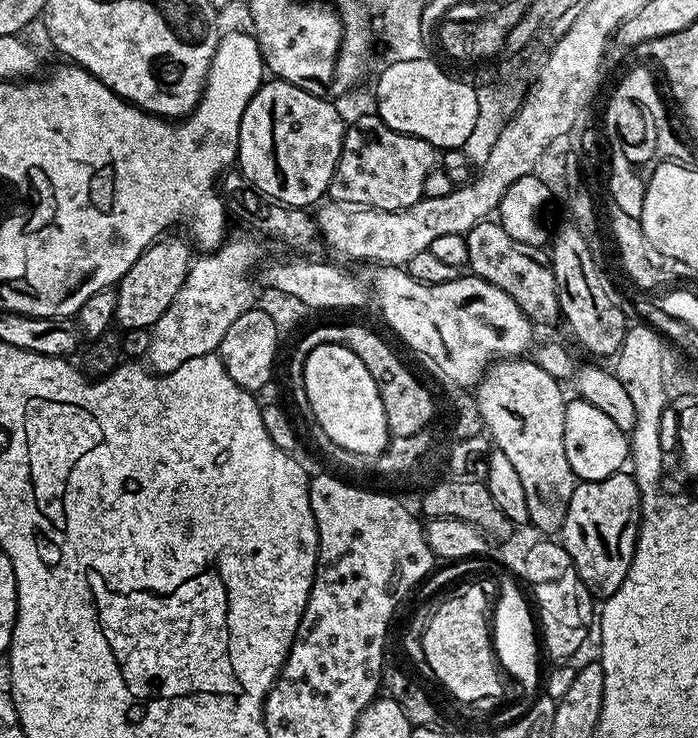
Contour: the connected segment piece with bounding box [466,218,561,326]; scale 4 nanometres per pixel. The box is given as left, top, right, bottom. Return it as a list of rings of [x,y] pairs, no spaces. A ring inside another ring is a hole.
[[[489,218],[478,222],[466,233],[466,250],[468,251],[467,267],[470,269],[471,275],[490,282],[490,286],[498,286],[498,290],[502,290],[502,294],[508,294],[527,314],[533,325],[552,324],[555,320],[561,319],[556,275],[553,274],[551,267],[545,261],[543,264],[538,257],[531,256],[528,253],[531,251],[522,242],[510,238],[510,234],[506,234],[506,230],[495,219]]]

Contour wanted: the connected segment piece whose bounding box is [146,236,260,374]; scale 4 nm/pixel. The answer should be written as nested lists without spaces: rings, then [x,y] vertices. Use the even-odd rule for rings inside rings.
[[[244,236],[232,239],[225,239],[219,248],[193,259],[182,290],[174,294],[174,302],[166,306],[166,314],[162,314],[162,318],[152,325],[152,341],[146,357],[151,371],[157,374],[173,372],[182,366],[182,362],[190,362],[190,358],[202,358],[216,352],[222,338],[226,338],[226,330],[230,330],[234,321],[242,318],[242,314],[249,312],[257,303],[257,285],[254,280],[252,285],[247,272],[248,268],[257,267],[260,248]]]

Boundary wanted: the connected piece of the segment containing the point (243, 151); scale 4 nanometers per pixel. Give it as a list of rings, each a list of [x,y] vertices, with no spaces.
[[[269,79],[260,85],[254,98],[250,98],[250,106],[246,106],[246,114],[242,114],[240,141],[236,151],[238,169],[261,197],[278,204],[287,204],[289,208],[311,209],[325,199],[340,157],[340,148],[344,144],[345,131],[345,121],[340,119],[331,99],[310,94],[285,80]]]

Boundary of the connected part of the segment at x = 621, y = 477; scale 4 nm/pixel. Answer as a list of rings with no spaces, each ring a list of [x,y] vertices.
[[[627,471],[616,472],[610,478],[577,483],[566,510],[562,543],[593,597],[610,597],[622,586],[636,549],[639,523],[640,491],[635,478]]]

